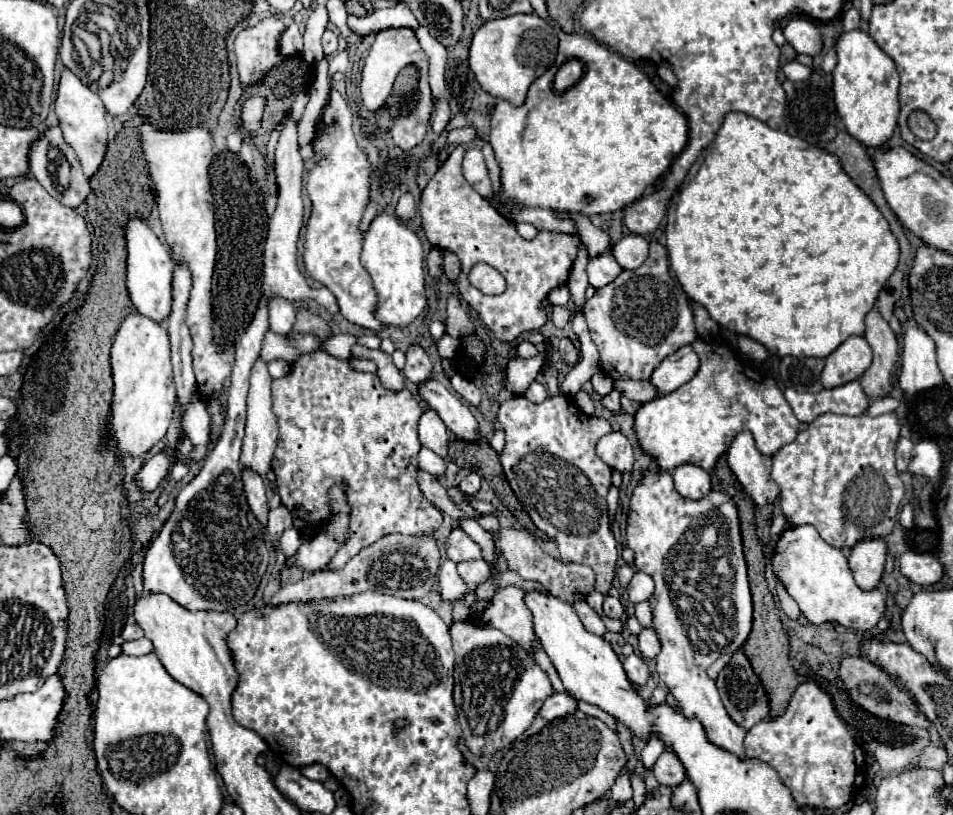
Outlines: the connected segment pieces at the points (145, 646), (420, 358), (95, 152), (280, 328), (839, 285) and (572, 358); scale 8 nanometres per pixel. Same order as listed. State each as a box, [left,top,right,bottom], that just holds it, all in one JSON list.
[[122,637,152,655],[402,345,432,385],[56,69,108,179],[270,297,296,335],[666,113,900,357],[560,339,578,365]]

